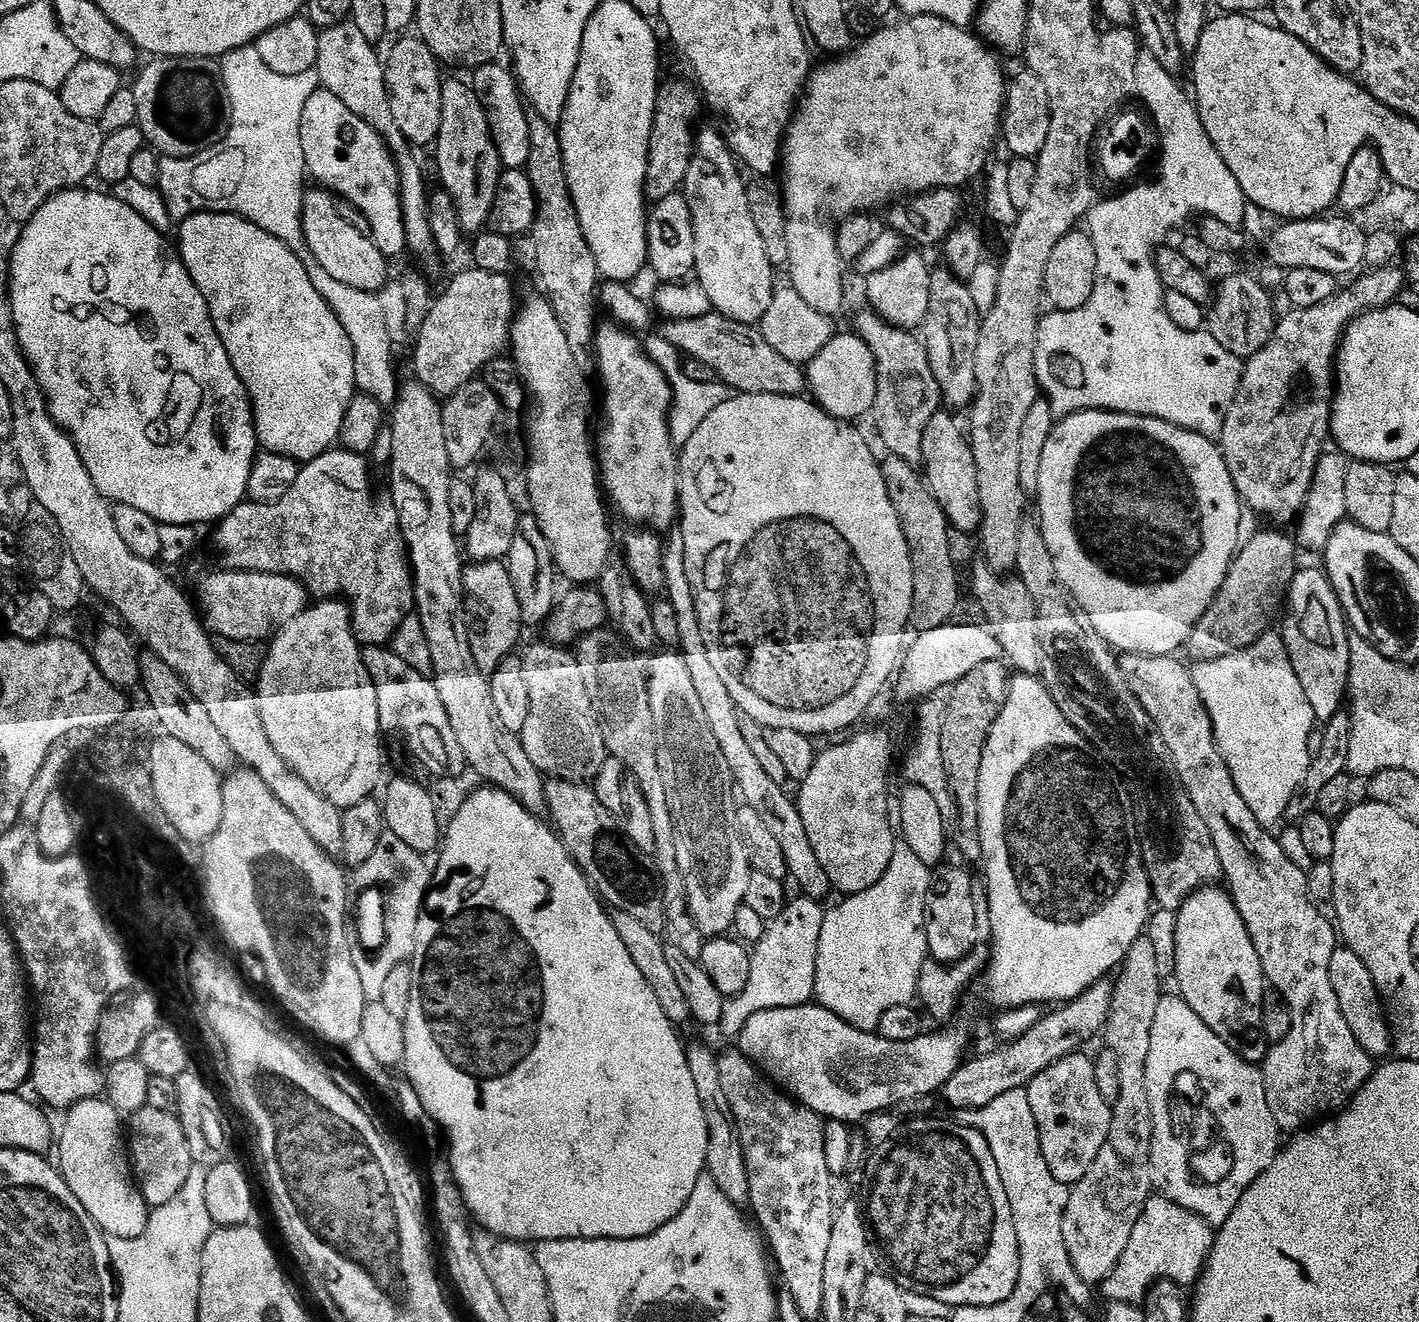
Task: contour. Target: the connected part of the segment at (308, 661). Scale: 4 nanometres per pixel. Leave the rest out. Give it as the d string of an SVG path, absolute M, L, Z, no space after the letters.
M324 598L319 602L313 603L305 608L302 614L298 614L298 618L294 618L281 632L277 632L272 637L267 645L264 665L258 679L255 681L254 691L258 702L258 710L262 714L262 726L266 726L266 738L270 738L270 746L274 746L274 750L278 750L280 757L288 763L288 767L293 772L297 772L306 783L314 786L314 790L318 790L318 794L322 794L327 800L334 802L336 808L343 810L350 806L358 806L358 802L367 800L373 795L372 791L376 787L378 787L377 789L381 787L382 781L385 779L385 737L380 731L380 723L378 722L378 694L374 690L374 682L364 665L362 645L356 639L356 633L352 631L352 610L343 599Z

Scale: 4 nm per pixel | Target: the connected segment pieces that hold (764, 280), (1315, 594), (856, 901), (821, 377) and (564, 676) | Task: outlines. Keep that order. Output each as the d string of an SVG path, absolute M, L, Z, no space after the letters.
M708 128L701 136L699 133L695 141L688 177L684 179L682 188L690 197L692 207L694 247L697 255L694 276L700 279L698 288L704 292L706 300L721 316L734 322L756 326L766 314L766 310L770 310L770 302L778 284L777 281L772 281L774 265L766 254L766 245L762 242L762 234L758 234L758 226L754 226L748 201L748 184L740 177L739 171L741 172L741 169L728 146L728 141L717 129L715 132L714 129Z
M1301 567L1297 571L1282 616L1282 635L1294 674L1298 674L1298 682L1302 682L1302 691L1310 701L1310 710L1314 710L1317 721L1327 722L1342 711L1349 699L1350 625L1334 586L1327 575L1316 568Z
M903 842L897 843L890 866L870 890L845 895L841 904L827 909L818 938L815 999L821 1008L838 1014L846 1023L863 1032L876 1032L879 1020L891 1007L911 1005L917 999L919 972L929 959L924 911L928 891L932 889L932 872Z
M833 335L832 341L806 366L807 391L811 399L829 416L841 422L855 421L855 416L871 413L878 390L876 363L872 351L860 336Z
M543 642L522 652L526 687L530 690L530 713L521 733L530 762L549 779L593 783L610 758L600 716L582 682L575 655L567 647Z

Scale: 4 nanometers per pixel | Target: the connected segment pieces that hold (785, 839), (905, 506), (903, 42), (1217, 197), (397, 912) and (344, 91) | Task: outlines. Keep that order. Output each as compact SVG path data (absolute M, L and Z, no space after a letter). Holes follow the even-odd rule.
M675 531L667 537L664 545L666 574L664 592L666 599L674 606L678 618L678 634L680 635L678 651L686 662L686 670L690 670L690 678L694 681L694 690L698 690L698 699L702 701L702 710L706 710L706 718L710 721L710 728L714 730L714 738L718 738L718 746L722 746L722 754L725 755L727 764L731 766L732 777L736 781L741 795L744 794L750 806L748 808L760 817L776 841L780 843L782 854L786 858L789 877L796 880L803 889L801 891L807 897L823 899L822 896L828 892L831 893L832 890L829 876L822 870L821 862L810 845L795 799L784 792L786 790L783 785L770 778L766 770L763 769L762 762L759 762L754 755L754 750L749 744L749 735L742 728L743 719L734 698L730 698L730 690L726 690L721 676L718 675L718 669L715 668L714 662L710 662L710 650L706 646L700 625L702 612L701 609L696 609L698 592L694 587L694 580L692 584L692 576L688 573L688 568L690 568L690 562L686 558L684 539L679 531Z
M889 455L880 465L882 478L888 481L888 493L890 502L894 502L894 510L900 519L902 530L906 534L908 548L912 552L912 581L914 582L914 598L912 599L911 627L917 633L926 630L934 630L938 626L949 623L960 604L960 576L956 573L956 560L952 557L952 540L948 537L950 525L944 508L938 506L938 502L929 492L923 475L918 474L917 465L906 462L902 458Z
M909 16L901 21L901 24L896 24L893 28L878 29L873 36L866 37L861 44L859 41L855 47L843 54L825 59L824 65L821 68L819 65L809 76L806 91L800 97L796 115L792 117L792 123L788 125L788 134L784 138L782 195L784 208L788 212L788 237L790 238L790 258L786 271L792 275L790 286L798 290L802 302L806 302L806 306L814 306L818 314L829 318L836 318L844 308L844 268L846 268L845 260L840 257L836 228L833 225L843 221L849 214L872 214L875 213L872 212L875 208L884 210L901 198L922 192L933 192L936 188L963 189L963 184L970 183L980 171L983 173L989 167L988 155L991 154L996 140L998 144L998 137L1002 132L1009 81L1000 69L999 62L996 61L997 53L968 28L959 28L937 16Z
M1141 51L1134 66L1134 92L1148 107L1155 131L1160 131L1160 177L1153 184L1140 184L1121 196L1101 199L1093 204L1086 217L1086 234L1094 242L1094 254L1098 254L1096 288L1081 308L1069 312L1052 310L1049 316L1047 313L1041 319L1034 354L1036 383L1043 399L1060 418L1076 412L1121 412L1158 418L1179 428L1216 438L1224 431L1228 411L1238 394L1245 361L1230 354L1230 350L1226 350L1226 346L1207 330L1187 332L1174 326L1170 314L1166 314L1166 289L1156 269L1156 254L1167 241L1164 239L1191 216L1200 218L1207 214L1220 219L1226 226L1239 229L1243 225L1246 201L1242 186L1238 186L1238 178L1230 174L1230 166L1222 162L1222 154L1218 154L1214 142L1210 142L1210 134L1206 134L1195 99L1189 93L1187 96L1176 80L1179 79L1168 72L1154 54Z
M385 831L374 855L357 869L356 880L363 887L373 884L387 888L385 901L385 944L382 949L394 967L405 965L415 954L417 948L417 920L425 905L425 900L432 884L432 870L426 866L423 855L406 845L396 834ZM394 900L394 903L392 903ZM392 958L392 959L390 959Z
M351 22L332 24L323 29L318 38L318 62L314 71L320 76L323 91L334 94L346 102L349 110L354 110L358 118L367 122L380 135L392 155L396 157L396 169L400 172L400 201L402 214L406 226L406 242L411 251L416 251L424 260L437 259L438 253L434 234L428 221L430 189L424 181L424 168L415 156L413 145L398 130L398 122L394 122L394 110L390 106L390 94L384 77L385 61L375 52L373 41L358 30L358 26Z

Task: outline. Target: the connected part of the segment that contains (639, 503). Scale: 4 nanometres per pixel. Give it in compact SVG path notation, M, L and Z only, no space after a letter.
M601 323L596 330L594 351L596 372L604 387L604 429L598 440L598 480L607 499L632 523L657 534L675 525L680 510L680 457L671 438L669 412L672 408L672 383L645 352L645 345L631 331L615 323Z

